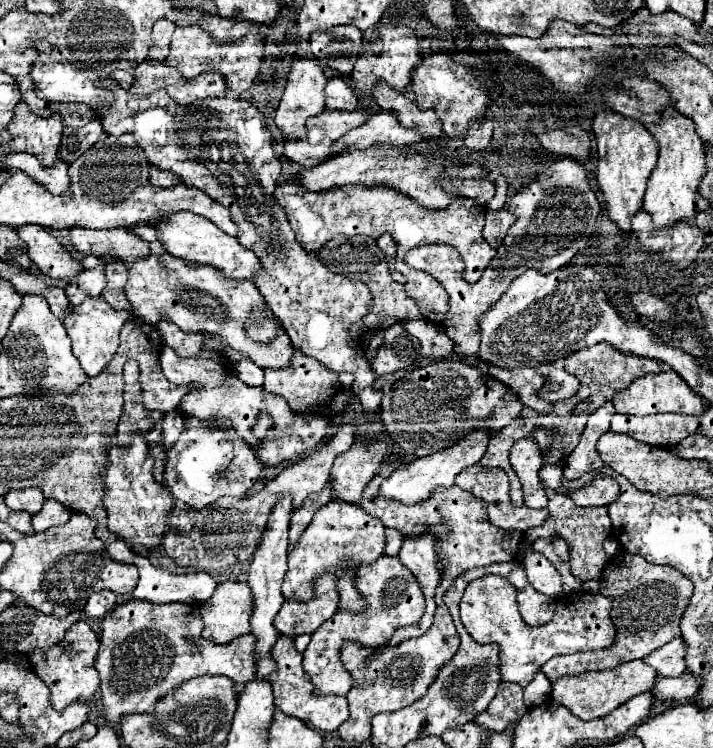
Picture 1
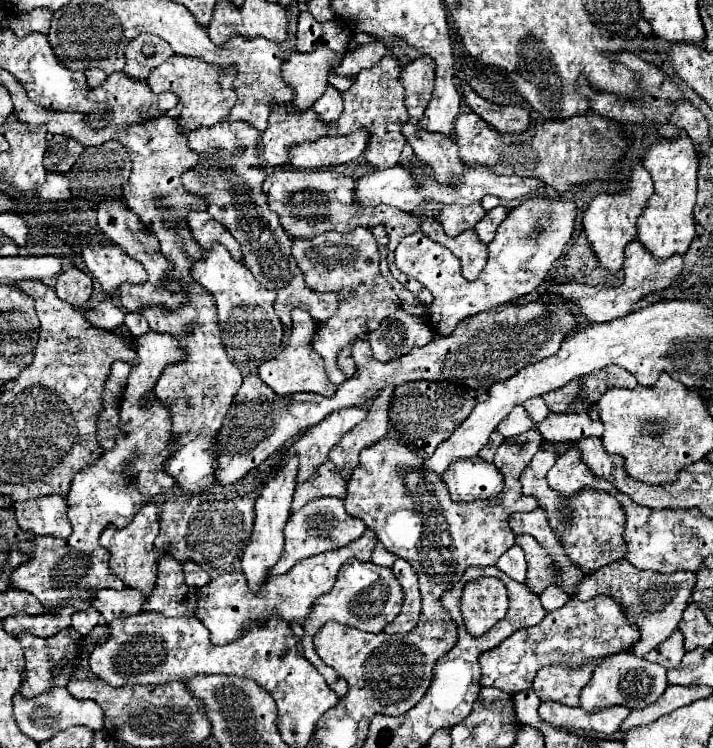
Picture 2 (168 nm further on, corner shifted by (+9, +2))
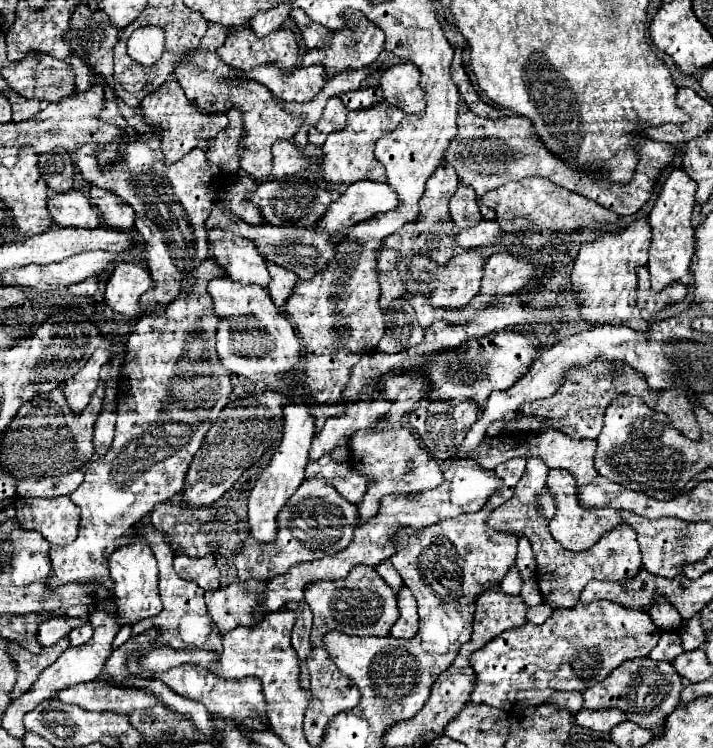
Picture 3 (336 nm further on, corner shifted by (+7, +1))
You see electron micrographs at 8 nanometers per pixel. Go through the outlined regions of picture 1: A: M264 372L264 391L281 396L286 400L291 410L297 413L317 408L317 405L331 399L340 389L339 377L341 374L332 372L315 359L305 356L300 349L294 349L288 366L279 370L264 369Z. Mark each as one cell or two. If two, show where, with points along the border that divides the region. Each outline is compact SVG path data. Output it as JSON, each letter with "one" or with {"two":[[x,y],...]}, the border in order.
{"A":"one"}

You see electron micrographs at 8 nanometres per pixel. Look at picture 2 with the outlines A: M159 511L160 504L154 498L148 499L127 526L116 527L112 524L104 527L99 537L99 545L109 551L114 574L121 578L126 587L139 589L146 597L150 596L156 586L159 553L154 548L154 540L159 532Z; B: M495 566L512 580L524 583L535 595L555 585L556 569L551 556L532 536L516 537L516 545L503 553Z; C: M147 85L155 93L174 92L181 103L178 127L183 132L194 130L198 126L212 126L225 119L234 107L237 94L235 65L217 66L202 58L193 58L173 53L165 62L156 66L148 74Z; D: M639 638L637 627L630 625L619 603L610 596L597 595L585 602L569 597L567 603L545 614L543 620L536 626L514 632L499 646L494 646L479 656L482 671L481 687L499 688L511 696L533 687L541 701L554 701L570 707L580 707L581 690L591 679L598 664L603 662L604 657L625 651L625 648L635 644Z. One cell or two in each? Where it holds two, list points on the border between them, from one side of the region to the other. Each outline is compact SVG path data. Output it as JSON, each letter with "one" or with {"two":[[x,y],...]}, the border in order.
{"A":"one","B":{"two":[[516,545],[522,550],[527,566],[524,583]]},"C":"one","D":{"two":[[603,658],[590,657],[578,666],[557,663],[543,665],[536,672],[532,686]]}}

